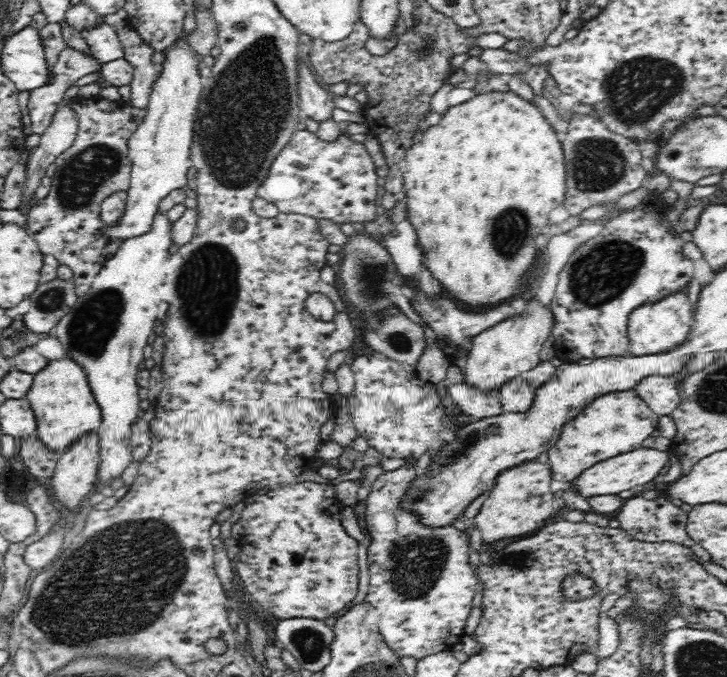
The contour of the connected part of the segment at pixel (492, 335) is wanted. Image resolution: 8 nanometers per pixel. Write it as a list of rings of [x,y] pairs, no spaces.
[[[538,299],[526,302],[526,312],[512,316],[489,330],[478,334],[470,341],[466,354],[466,365],[461,368],[466,384],[480,390],[499,389],[512,378],[520,377],[522,372],[536,368],[541,361],[540,349],[555,325],[551,308],[544,306]]]

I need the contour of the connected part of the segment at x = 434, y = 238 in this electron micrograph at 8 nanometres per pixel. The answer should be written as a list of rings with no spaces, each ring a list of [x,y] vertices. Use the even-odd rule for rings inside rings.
[[[484,90],[462,105],[448,108],[439,124],[429,127],[424,133],[418,135],[415,144],[406,149],[403,169],[403,191],[408,199],[404,203],[408,208],[406,217],[412,223],[415,234],[418,234],[418,242],[420,242],[424,258],[426,258],[424,266],[440,282],[444,293],[448,292],[446,296],[451,297],[462,307],[468,309],[490,308],[490,306],[502,304],[502,302],[512,299],[512,296],[519,294],[523,285],[522,278],[526,276],[526,272],[530,268],[533,268],[536,254],[538,254],[534,238],[546,226],[550,211],[563,204],[566,196],[563,146],[556,137],[557,132],[548,124],[542,111],[536,105],[520,98],[510,90],[508,92],[494,92],[493,94],[486,93]]]

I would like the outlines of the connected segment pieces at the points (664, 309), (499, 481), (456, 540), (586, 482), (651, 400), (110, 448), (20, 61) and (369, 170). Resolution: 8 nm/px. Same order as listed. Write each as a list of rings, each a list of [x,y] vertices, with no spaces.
[[[687,292],[670,294],[658,302],[642,304],[634,309],[628,318],[629,349],[634,356],[646,356],[646,354],[664,354],[674,350],[676,346],[684,344],[689,338],[693,326],[692,308]]]
[[[530,460],[498,474],[490,495],[473,518],[473,526],[480,530],[484,545],[504,538],[522,539],[546,525],[546,520],[558,509],[557,499],[550,491],[551,474],[549,462],[540,463],[536,460]]]
[[[410,465],[401,466],[398,469],[392,471],[384,471],[383,474],[377,477],[372,483],[371,490],[366,501],[365,510],[365,524],[366,529],[371,537],[368,542],[368,565],[370,565],[370,582],[368,586],[368,595],[365,601],[370,603],[375,609],[380,611],[380,634],[384,637],[385,643],[397,654],[398,658],[414,658],[414,660],[422,660],[426,656],[430,656],[442,651],[452,650],[455,644],[462,642],[464,633],[464,626],[466,626],[466,620],[470,616],[474,596],[476,596],[476,590],[478,590],[477,574],[475,570],[470,567],[468,551],[469,544],[467,544],[467,537],[464,532],[456,529],[452,526],[442,526],[442,528],[429,528],[429,526],[422,526],[419,523],[419,518],[409,512],[408,510],[402,510],[400,507],[401,498],[405,496],[406,489],[409,489],[409,484],[416,477],[416,468],[410,467]]]
[[[640,447],[638,450],[606,459],[591,466],[578,475],[569,486],[575,488],[580,496],[587,499],[593,496],[618,495],[622,490],[630,490],[634,486],[648,484],[654,480],[662,472],[662,468],[669,465],[669,454],[668,450],[660,451],[652,447]]]
[[[652,375],[643,378],[634,388],[659,416],[671,415],[681,401],[672,376]]]
[[[159,212],[154,216],[150,232],[134,238],[124,240],[117,252],[108,258],[100,272],[94,277],[90,290],[84,296],[77,298],[76,304],[70,312],[60,319],[55,326],[52,336],[60,340],[65,356],[73,358],[82,370],[85,370],[92,394],[102,413],[102,422],[97,428],[99,436],[100,464],[98,466],[97,489],[108,486],[110,481],[120,477],[123,470],[133,461],[131,455],[131,428],[138,416],[138,409],[145,403],[138,397],[139,384],[137,382],[140,364],[145,361],[149,347],[148,338],[154,330],[156,312],[162,298],[156,294],[160,284],[164,282],[166,274],[162,272],[168,266],[168,252],[172,245],[170,229],[172,222],[166,212]]]
[[[26,25],[3,43],[1,66],[19,92],[48,85],[50,70],[38,29]]]
[[[297,129],[290,142],[271,163],[266,180],[258,188],[257,197],[276,205],[284,214],[306,214],[317,220],[332,220],[339,225],[344,222],[373,224],[376,199],[381,193],[381,181],[376,174],[374,161],[363,143],[352,141],[348,135],[344,130],[338,139],[328,142],[320,139],[316,133]]]

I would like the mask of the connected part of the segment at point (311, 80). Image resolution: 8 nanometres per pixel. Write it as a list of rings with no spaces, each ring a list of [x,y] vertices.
[[[299,60],[299,109],[303,118],[310,118],[322,123],[333,118],[335,108],[334,95],[316,82],[312,72]]]

